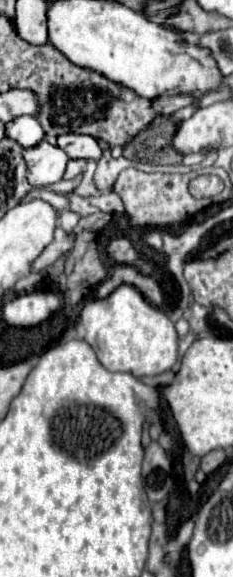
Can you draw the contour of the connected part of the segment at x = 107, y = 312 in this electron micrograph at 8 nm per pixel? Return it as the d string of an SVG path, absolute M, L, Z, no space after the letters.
M121 285L105 299L91 299L81 311L85 341L95 349L97 359L109 371L123 371L135 377L153 377L177 363L179 337L165 311L147 303L131 285Z

